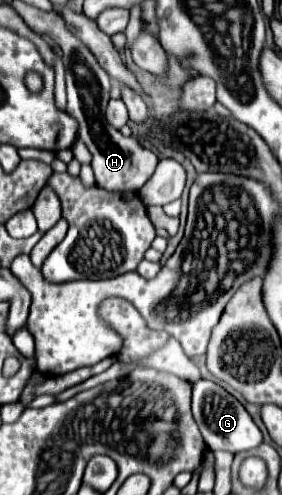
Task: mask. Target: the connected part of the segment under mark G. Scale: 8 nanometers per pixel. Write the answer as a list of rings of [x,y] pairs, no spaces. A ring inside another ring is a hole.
[[[200,379],[192,385],[192,413],[208,449],[212,451],[218,451],[218,449],[230,451],[230,453],[250,451],[250,449],[256,449],[262,441],[262,433],[252,421],[250,413],[244,409],[244,405],[236,397],[232,397],[226,389],[222,389],[212,381]]]

